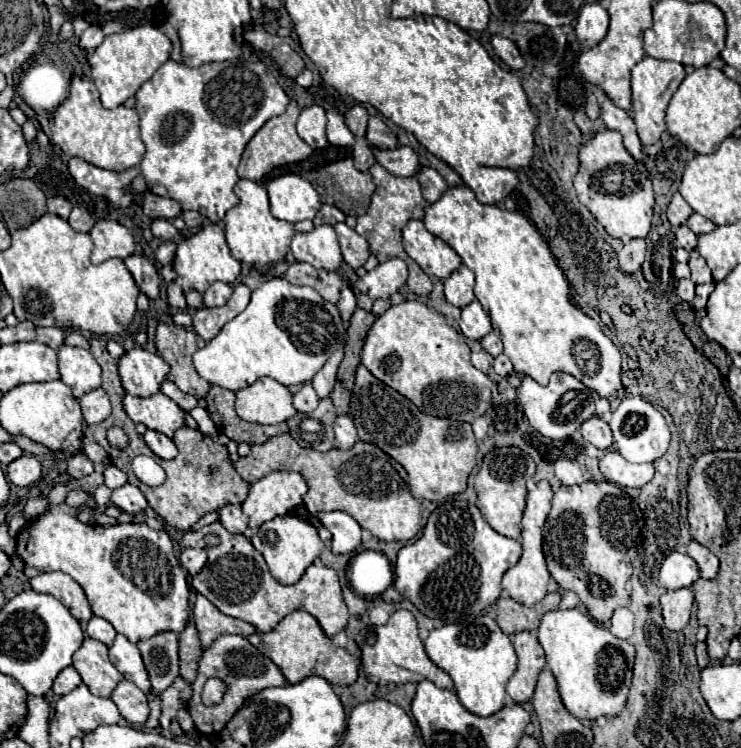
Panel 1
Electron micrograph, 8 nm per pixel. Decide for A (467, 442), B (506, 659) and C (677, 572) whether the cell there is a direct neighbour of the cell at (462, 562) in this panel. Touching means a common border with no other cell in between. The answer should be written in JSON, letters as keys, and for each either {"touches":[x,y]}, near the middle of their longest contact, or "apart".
{"A":{"touches":[444,500]},"B":{"touches":[475,614]},"C":"apart"}

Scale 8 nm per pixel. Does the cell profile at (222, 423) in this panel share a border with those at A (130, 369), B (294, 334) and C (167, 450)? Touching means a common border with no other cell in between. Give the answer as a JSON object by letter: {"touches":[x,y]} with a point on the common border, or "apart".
{"A":"apart","B":{"touches":[224,387]},"C":"apart"}

